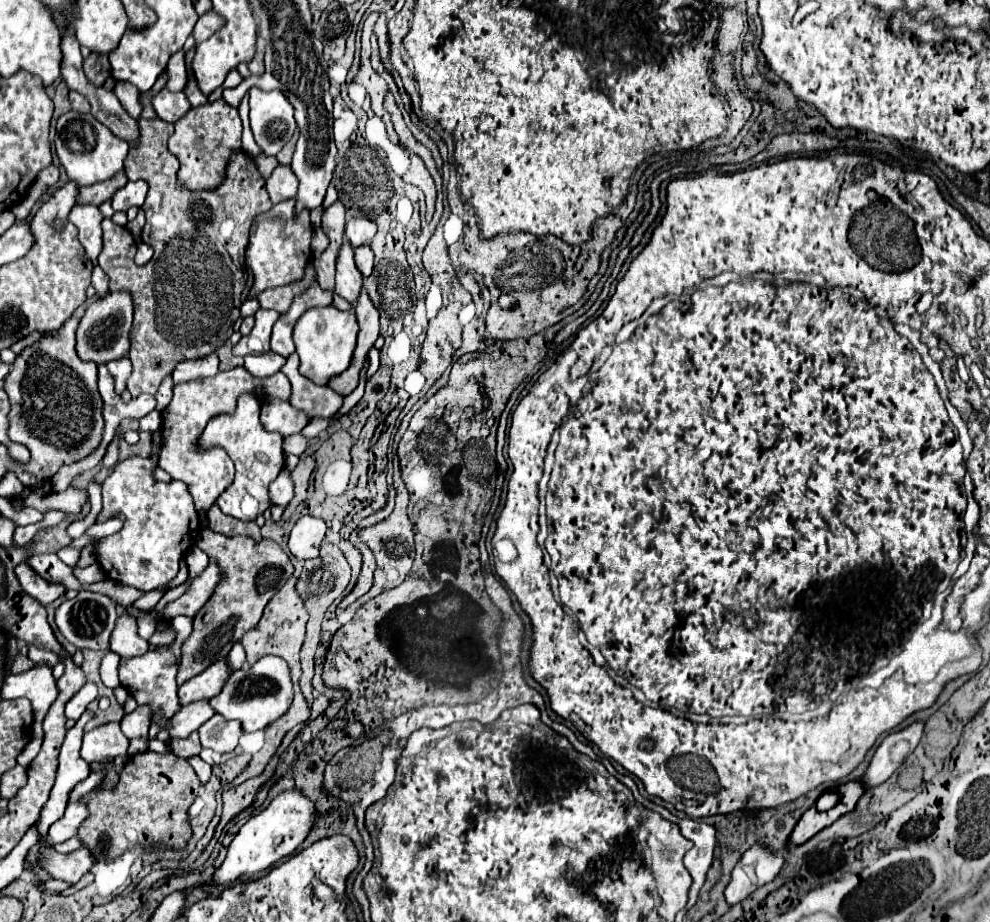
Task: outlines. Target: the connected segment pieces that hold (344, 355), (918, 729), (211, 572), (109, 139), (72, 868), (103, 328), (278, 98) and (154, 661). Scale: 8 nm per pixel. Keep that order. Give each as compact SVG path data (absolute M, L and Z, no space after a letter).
M325 306L325 308L311 308L307 310L295 324L293 330L293 342L297 346L297 354L301 358L299 372L313 380L315 384L327 384L331 376L341 374L347 370L353 350L355 350L355 340L357 340L357 320L353 312L341 312L335 306Z
M917 720L897 732L891 732L875 750L875 756L863 774L863 782L867 788L873 788L881 782L885 782L903 762L905 758L917 748L923 736L925 722Z
M211 560L209 566L191 582L189 590L177 598L175 602L167 604L165 612L163 612L163 618L165 620L173 620L175 616L183 614L183 616L195 616L197 610L211 598L213 590L215 590L215 584L221 580L221 574L219 574L219 568L217 564Z
M67 112L57 120L57 134L55 134L55 152L65 168L69 180L75 180L77 186L91 186L103 182L117 172L123 170L125 158L129 152L129 144L117 138L109 128L97 122L91 114Z
M41 836L39 844L43 846L43 850L39 852L39 866L45 868L53 880L63 880L73 886L95 864L87 848L79 848L71 853L62 854L53 848L47 836Z
M121 294L121 296L125 296L125 298L119 298L113 304L105 304L105 298L97 298L87 308L87 312L81 318L79 328L77 328L77 354L79 354L81 360L91 360L95 364L105 364L105 362L121 358L129 352L129 328L131 328L131 322L133 322L133 304L131 304L127 294Z
M255 86L249 90L249 108L255 142L263 154L279 154L283 144L287 144L297 130L297 122L293 118L295 110L281 92L263 92Z
M169 648L145 652L143 656L137 656L133 660L127 660L127 662L123 660L123 664L119 666L121 684L129 694L133 694L137 704L149 704L153 708L153 712L163 710L165 718L171 718L181 708L179 698L177 698L175 674L177 674L177 664L175 664L175 656L169 652Z

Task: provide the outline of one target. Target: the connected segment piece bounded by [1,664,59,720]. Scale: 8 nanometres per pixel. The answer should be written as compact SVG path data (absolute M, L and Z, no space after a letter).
M35 664L23 674L9 674L3 682L1 696L7 698L27 698L33 706L33 718L43 720L47 708L51 708L58 695L57 682L53 678L53 668L47 664Z

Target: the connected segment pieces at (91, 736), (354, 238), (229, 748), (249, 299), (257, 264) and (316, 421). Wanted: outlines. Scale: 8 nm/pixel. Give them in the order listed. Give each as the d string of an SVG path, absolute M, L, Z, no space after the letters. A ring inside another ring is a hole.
M111 722L83 736L80 755L88 763L100 762L105 756L125 756L127 748L127 736L123 736L119 724Z
M351 218L347 222L347 240L351 242L353 248L359 248L359 246L367 246L371 244L371 240L375 238L375 232L377 232L377 226L375 222L367 220L367 218Z
M215 714L199 728L199 736L201 736L203 748L211 748L219 754L233 752L241 736L241 724L235 720L229 722L223 716Z
M245 296L245 302L241 304L241 318L253 316L259 310L259 298L257 296Z
M295 200L275 204L263 216L257 216L251 226L251 238L247 246L247 266L253 274L253 286L249 294L259 294L269 288L279 288L301 280L305 264L311 260L311 234L313 226L309 220L309 208L295 216Z
M311 418L309 424L301 430L301 434L303 434L305 438L311 440L311 438L315 438L321 430L325 430L327 426L329 426L329 420L323 420L323 418Z

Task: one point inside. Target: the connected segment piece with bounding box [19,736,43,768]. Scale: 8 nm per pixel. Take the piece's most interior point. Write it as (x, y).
(32, 750)

